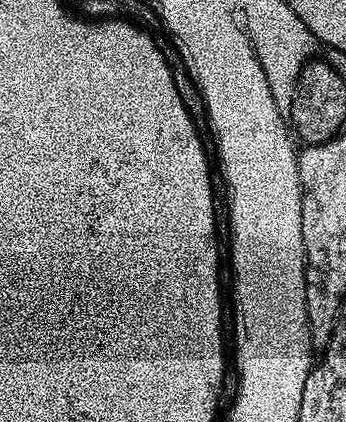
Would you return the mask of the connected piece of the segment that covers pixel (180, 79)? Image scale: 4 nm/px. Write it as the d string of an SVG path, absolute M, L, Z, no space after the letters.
M174 49L174 57L163 60L176 87L176 99L196 131L196 143L200 143L200 155L204 155L204 172L208 174L208 199L212 199L212 243L216 243L216 303L220 310L220 387L216 387L216 399L222 405L240 400L242 377L246 369L240 368L240 275L238 257L234 253L238 240L234 238L234 209L232 208L232 183L228 183L228 171L224 171L224 155L220 152L220 135L216 135L216 123L212 123L211 107L204 86L195 79L184 52Z

